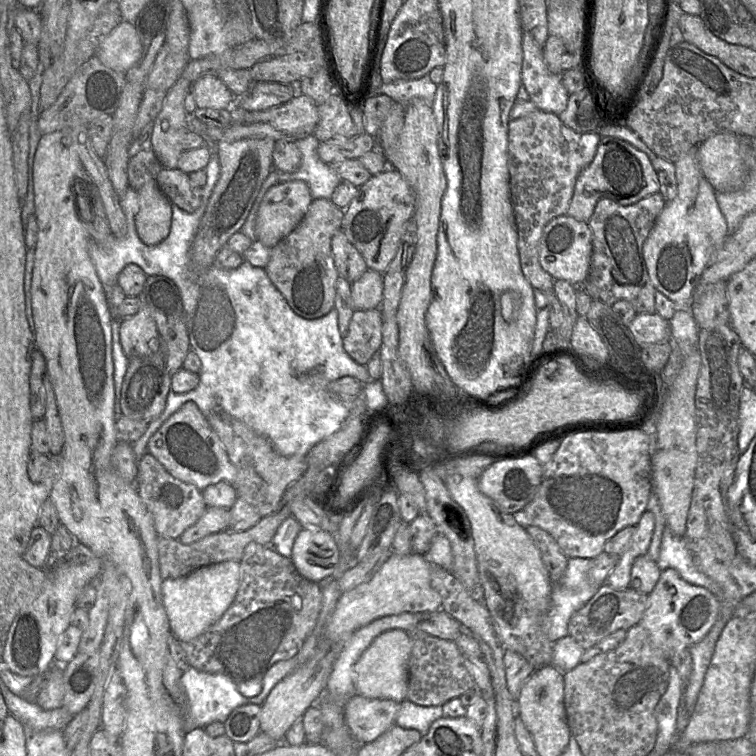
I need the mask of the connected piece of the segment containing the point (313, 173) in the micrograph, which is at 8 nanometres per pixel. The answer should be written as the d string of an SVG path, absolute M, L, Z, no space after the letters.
M313 135L296 140L301 152L302 161L300 168L293 173L283 172L272 168L276 172L279 183L294 180L303 180L309 186L313 200L324 198L331 199L335 188L342 181L340 176L323 162L317 153L319 140Z

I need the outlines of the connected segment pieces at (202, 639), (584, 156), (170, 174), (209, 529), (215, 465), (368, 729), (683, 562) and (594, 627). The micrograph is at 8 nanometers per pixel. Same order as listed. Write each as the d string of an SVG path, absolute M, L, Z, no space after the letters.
M250 542L245 547L243 556L240 561L240 584L236 597L231 606L223 614L223 616L216 623L210 626L204 633L188 642L181 643L186 664L202 672L207 672L211 674L223 674L235 683L238 691L243 696L257 696L262 690L262 682L267 670L276 662L281 660L287 660L293 657L300 650L304 641L312 633L316 626L321 607L322 591L320 586L317 583L301 576L296 570L290 557L284 557L280 555L275 549L271 547L271 545L261 545L255 542Z
M536 110L526 116L517 118L515 120L510 120L508 123L508 170L510 175L510 194L511 194L511 201L514 209L514 215L517 225L517 232L518 232L518 250L519 250L519 256L520 256L520 263L522 271L527 278L527 280L530 282L532 287L537 290L541 291L548 291L554 289L554 279L553 277L546 272L539 260L539 241L543 233L544 227L550 222L553 218L567 214L567 210L569 207L569 203L571 201L571 198L573 196L573 191L575 187L575 183L577 180L578 175L580 172L590 164L590 162L593 160L597 146L600 142L601 136L598 132L587 132L587 133L577 133L571 128L564 125L561 120L559 119L558 115L547 112L543 110Z
M162 168L156 182L170 202L185 212L192 213L199 207L202 188L192 186L189 175L180 169Z
M206 507L195 524L188 527L178 538L182 544L191 544L199 539L229 528L230 510L221 507Z
M188 401L174 412L152 435L147 451L176 479L196 486L200 491L220 481L233 483L237 470L222 442L212 430L208 418L196 403Z
M352 695L344 706L345 724L359 745L376 740L395 724L399 702Z
M667 526L662 534L657 564L661 571L675 569L689 584L704 587L717 597L721 594L719 585L696 567L683 536L675 535Z
M603 584L597 593L577 610L569 620L568 635L571 636L582 648L587 650L597 645L611 633L638 625L648 605L648 597L631 587L624 590L615 590Z

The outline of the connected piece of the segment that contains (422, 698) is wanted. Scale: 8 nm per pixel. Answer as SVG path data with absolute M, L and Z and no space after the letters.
M417 629L407 633L412 642L407 666L407 700L421 706L442 706L469 689L475 688L474 679L455 641L435 637Z

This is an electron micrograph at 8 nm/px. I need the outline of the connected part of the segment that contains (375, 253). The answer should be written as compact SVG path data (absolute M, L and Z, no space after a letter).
M388 168L359 187L358 194L344 210L341 228L364 258L367 268L384 274L397 252L404 224L413 218L414 212L411 187L398 170Z

